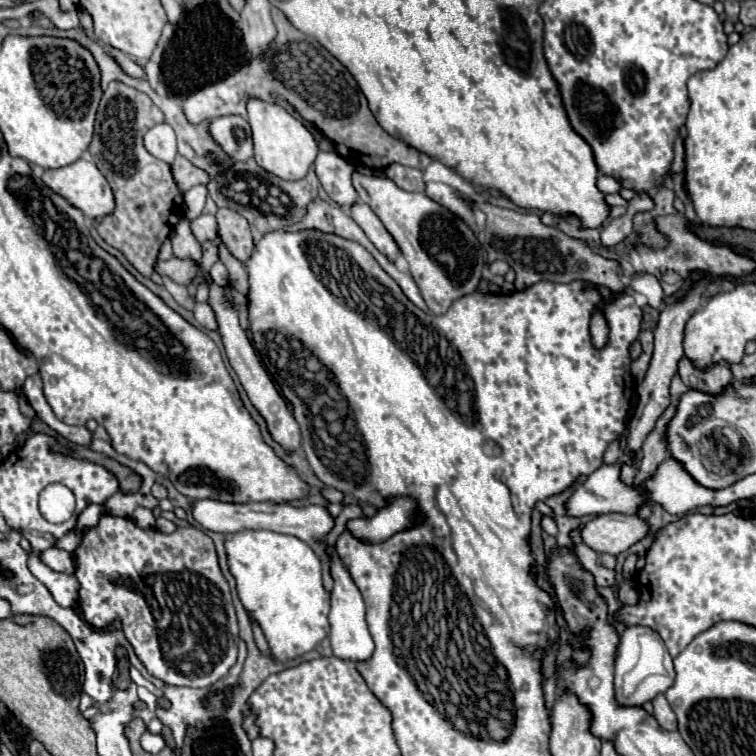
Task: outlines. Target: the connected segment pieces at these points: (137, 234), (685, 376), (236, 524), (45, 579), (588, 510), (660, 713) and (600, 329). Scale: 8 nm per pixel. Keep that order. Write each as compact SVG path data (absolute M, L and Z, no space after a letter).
M110 82L98 106L94 140L88 148L92 162L112 186L116 198L114 214L102 218L100 224L96 224L96 230L104 242L120 250L144 278L150 278L154 272L162 242L184 218L184 198L172 178L170 166L152 156L142 142L144 134L162 122L166 122L164 114L146 94L124 86L122 82Z
M686 358L680 360L678 374L688 388L704 394L722 394L728 386L736 384L736 378L728 366L714 366L712 370L700 374L700 370L696 370Z
M196 500L194 518L206 528L222 534L236 534L242 530L272 530L280 534L292 534L306 544L314 544L324 540L328 530L334 526L332 516L322 506L304 506L294 508L278 502L248 502L248 504L230 504L220 500Z
M36 556L28 562L32 574L50 590L54 600L64 608L74 608L78 602L78 582L76 576L68 576L62 572L54 572L44 566Z
M628 454L622 456L614 466L600 466L596 472L592 472L588 476L588 480L576 488L576 492L572 494L572 498L566 502L568 514L570 516L586 516L586 514L608 514L608 512L622 512L622 514L636 514L638 506L644 502L644 496L638 494L638 490L634 486L626 486L620 480L620 466L622 462L630 462L636 464L636 458L630 458Z
M662 694L654 698L654 718L664 730L676 730L676 716Z
M596 312L596 316L592 318L592 324L590 324L590 332L592 332L592 342L596 348L602 348L606 344L606 338L608 338L608 328L606 328L606 322L604 322L604 316L600 312Z

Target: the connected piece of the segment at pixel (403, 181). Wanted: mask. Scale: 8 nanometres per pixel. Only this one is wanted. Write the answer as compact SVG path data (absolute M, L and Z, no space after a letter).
M392 164L386 170L386 176L400 188L406 188L408 192L422 192L424 182L422 182L422 172L416 168L406 168L400 164Z

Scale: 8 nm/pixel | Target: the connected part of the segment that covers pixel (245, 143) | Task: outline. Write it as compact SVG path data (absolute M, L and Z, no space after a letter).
M220 116L210 122L210 136L214 142L238 162L252 158L252 130L242 116Z

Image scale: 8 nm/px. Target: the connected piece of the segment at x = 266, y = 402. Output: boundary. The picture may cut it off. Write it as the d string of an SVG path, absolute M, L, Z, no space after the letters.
M212 284L212 286L210 286L210 300L208 300L208 302L210 302L210 306L212 306L214 312L216 312L216 318L218 318L218 332L220 332L220 336L222 336L228 362L230 362L230 366L234 368L234 372L238 374L238 380L240 380L240 384L244 386L244 390L246 390L246 394L248 394L252 406L254 406L254 408L260 412L260 416L266 420L266 428L268 428L272 440L278 442L286 454L296 452L296 450L300 448L300 426L298 426L298 422L294 420L294 416L292 416L292 412L290 412L290 408L288 408L288 404L286 404L286 400L278 394L274 382L270 380L266 368L262 366L262 362L260 362L260 358L258 358L254 346L250 344L246 332L240 328L240 324L238 324L238 314L236 314L236 310L234 310L234 306L230 304L230 300L228 300L224 288Z

